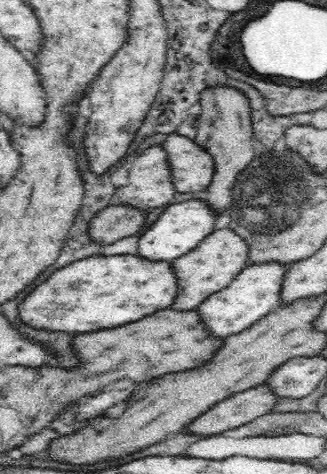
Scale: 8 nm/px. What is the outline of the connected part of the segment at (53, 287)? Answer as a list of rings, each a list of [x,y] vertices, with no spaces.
[[[114,254],[114,256],[102,256],[102,255],[90,255],[62,266],[58,270],[54,270],[44,284],[36,286],[26,298],[24,302],[20,304],[20,317],[21,320],[24,320],[28,326],[36,328],[37,333],[39,332],[38,328],[48,328],[48,331],[56,332],[56,330],[70,330],[70,333],[83,333],[88,331],[93,331],[94,329],[101,328],[112,328],[114,325],[126,324],[128,322],[136,322],[144,316],[148,316],[156,312],[156,310],[162,310],[164,308],[172,307],[172,304],[176,301],[176,298],[179,296],[179,278],[177,278],[176,271],[174,271],[174,266],[172,262],[167,260],[160,259],[148,259],[148,257],[140,256],[140,254]]]

